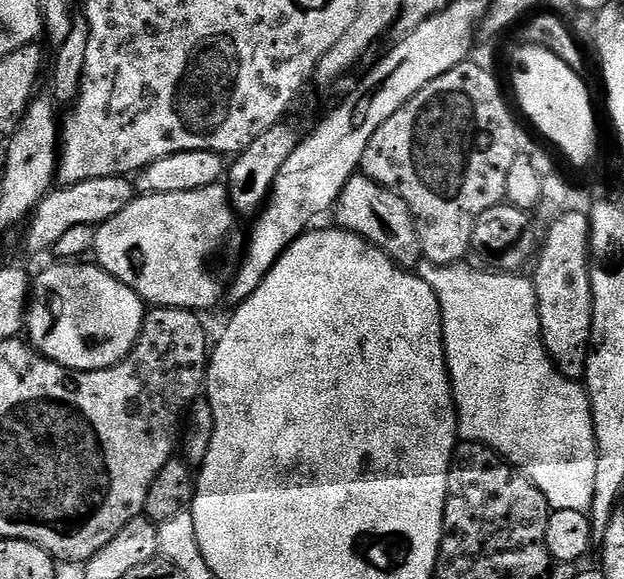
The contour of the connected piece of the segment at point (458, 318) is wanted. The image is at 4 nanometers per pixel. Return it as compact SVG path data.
M421 262L416 268L416 273L428 285L432 285L432 289L436 293L436 297L440 301L440 313L442 314L442 340L444 341L444 353L446 354L446 368L450 374L450 384L454 390L454 407L458 410L458 433L459 436L467 443L483 443L484 446L490 448L492 451L498 452L507 463L511 463L513 467L518 468L522 474L532 481L532 485L536 485L540 489L540 493L544 493L544 497L550 503L553 510L559 511L560 509L576 509L577 511L589 512L592 505L592 493L596 493L596 437L594 436L594 426L592 425L592 409L590 408L590 399L586 396L585 386L581 382L564 377L556 369L556 365L550 360L550 355L546 352L546 346L542 340L542 330L540 329L540 313L538 312L538 302L536 301L536 289L534 288L533 278L527 277L522 273L495 273L490 269L482 269L486 271L473 271L472 268L466 267L467 265L455 265L453 267L441 267L435 263Z

